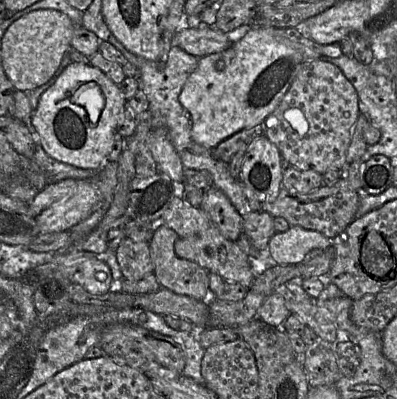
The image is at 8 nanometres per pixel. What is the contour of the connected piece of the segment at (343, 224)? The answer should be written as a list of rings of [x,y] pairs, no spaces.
[[[342,177],[332,186],[322,185],[319,189],[309,193],[290,192],[282,187],[275,201],[262,203],[262,211],[273,217],[283,217],[290,225],[318,231],[332,240],[355,219],[360,198],[360,194]]]

